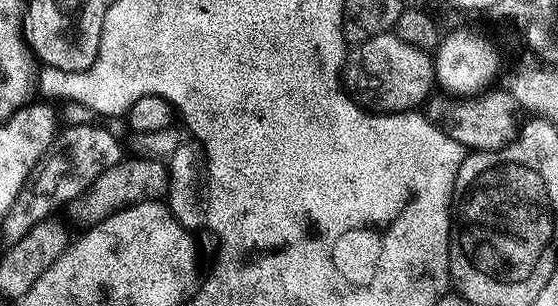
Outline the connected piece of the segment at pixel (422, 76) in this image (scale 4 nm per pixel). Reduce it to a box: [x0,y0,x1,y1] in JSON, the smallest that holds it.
[343,32,435,114]

